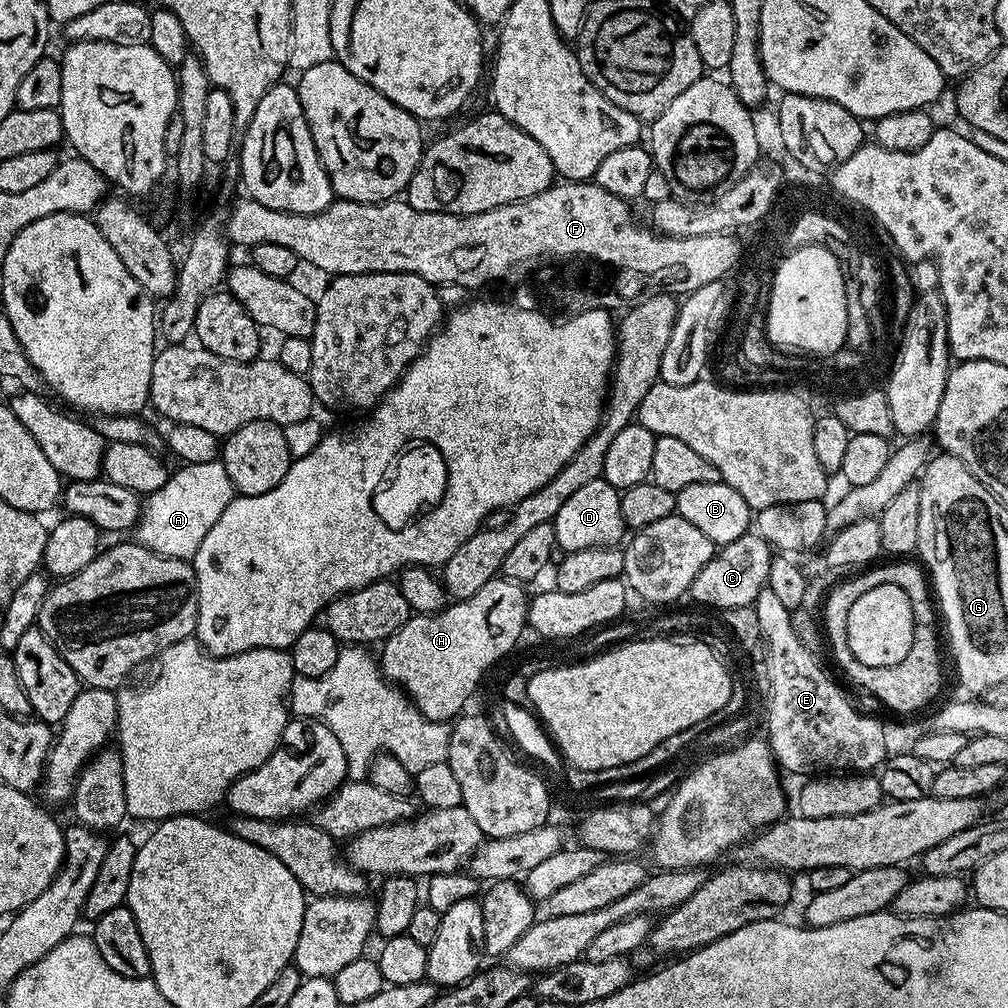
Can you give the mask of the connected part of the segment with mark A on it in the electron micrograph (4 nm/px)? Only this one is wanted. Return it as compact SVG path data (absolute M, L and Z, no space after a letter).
M223 459L184 464L169 475L162 490L147 493L142 504L140 523L134 529L135 539L159 556L191 561L198 546L202 546L202 538L210 534L210 526L222 518L222 510L226 510L233 499L234 489Z

